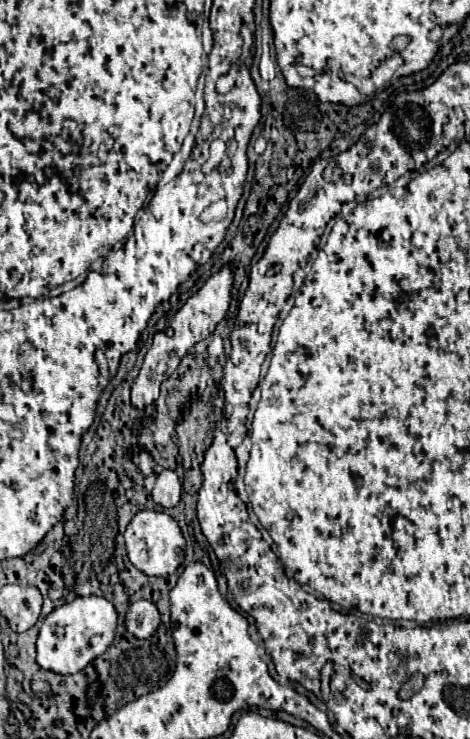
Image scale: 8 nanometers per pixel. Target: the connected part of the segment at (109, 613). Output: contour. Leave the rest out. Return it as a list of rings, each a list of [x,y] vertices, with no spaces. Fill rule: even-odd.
[[[100,596],[74,598],[72,602],[54,608],[42,622],[38,640],[36,640],[36,662],[42,670],[50,670],[56,674],[76,674],[84,666],[88,666],[94,658],[104,654],[114,640],[118,614],[114,604]]]

